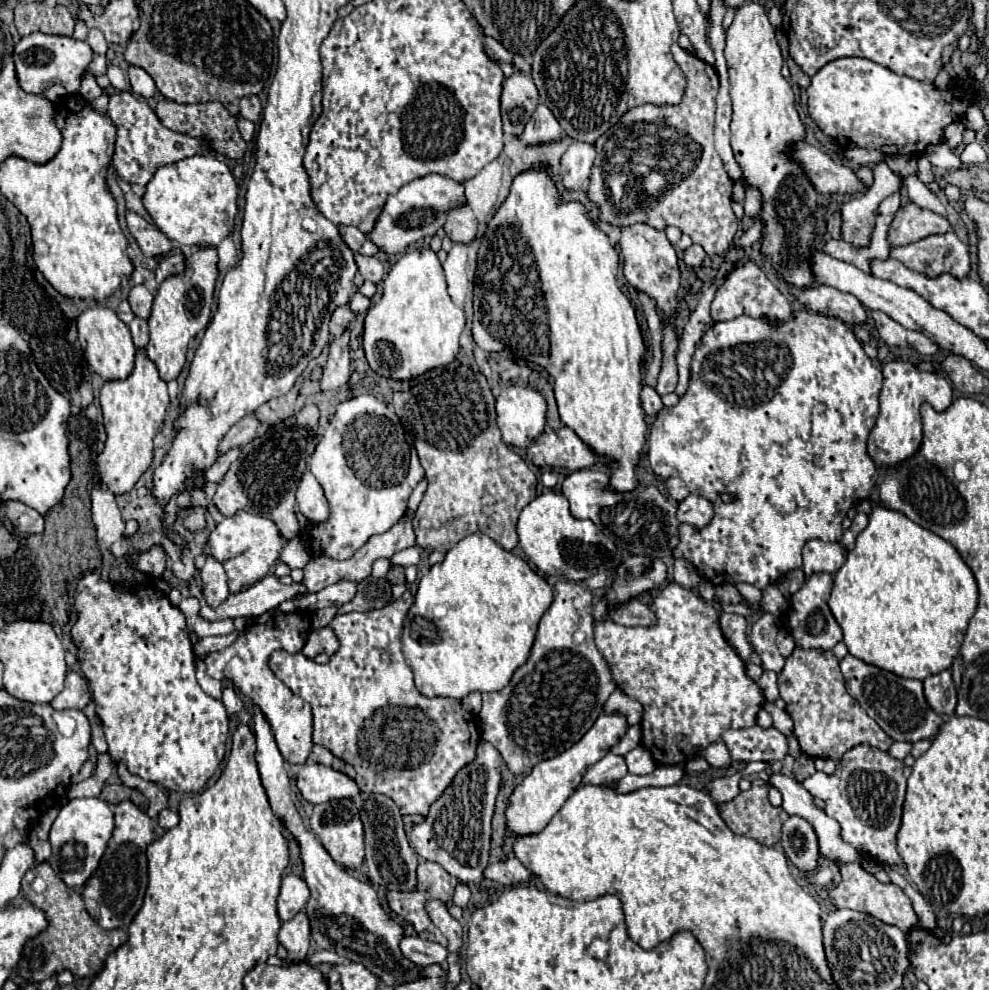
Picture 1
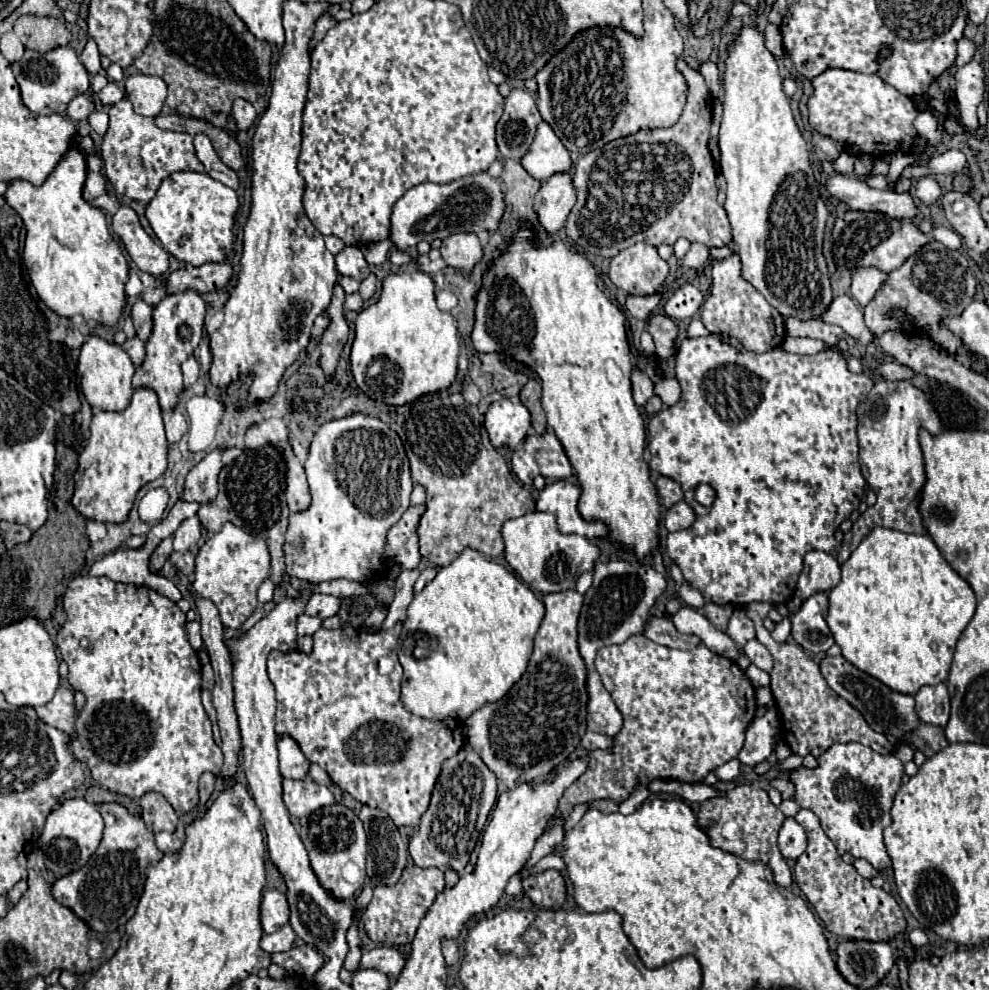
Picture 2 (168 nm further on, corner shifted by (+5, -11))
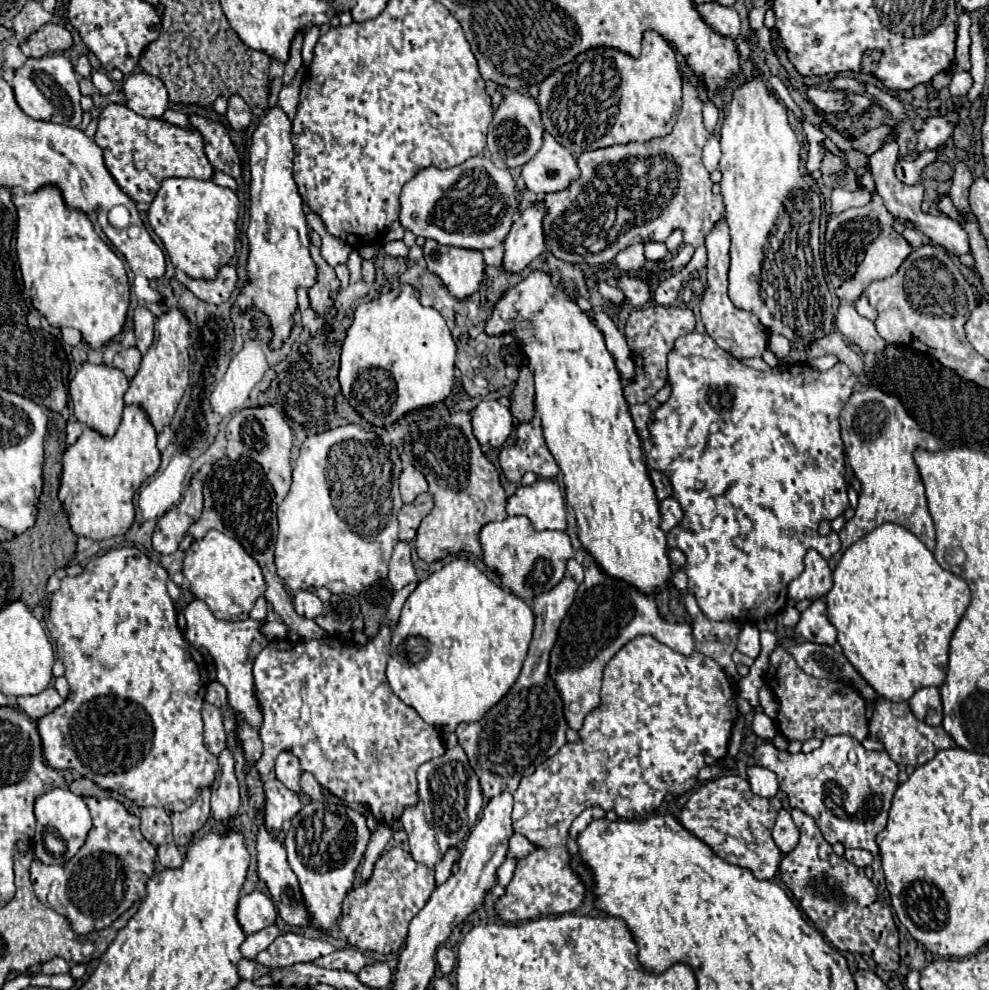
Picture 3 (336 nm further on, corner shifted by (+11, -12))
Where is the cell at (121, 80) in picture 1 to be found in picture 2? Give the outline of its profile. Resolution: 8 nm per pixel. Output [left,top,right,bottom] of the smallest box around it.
[98,80,124,106]

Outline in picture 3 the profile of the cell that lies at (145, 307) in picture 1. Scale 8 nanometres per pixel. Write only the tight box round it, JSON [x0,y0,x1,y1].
[134,307,156,355]

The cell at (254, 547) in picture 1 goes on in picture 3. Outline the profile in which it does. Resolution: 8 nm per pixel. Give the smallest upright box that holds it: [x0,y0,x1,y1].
[182,531,266,621]

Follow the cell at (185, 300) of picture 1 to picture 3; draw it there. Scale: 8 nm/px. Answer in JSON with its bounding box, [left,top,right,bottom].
[124,309,190,435]

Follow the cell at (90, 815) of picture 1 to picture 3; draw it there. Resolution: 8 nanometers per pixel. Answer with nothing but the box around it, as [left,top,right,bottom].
[34,789,92,865]

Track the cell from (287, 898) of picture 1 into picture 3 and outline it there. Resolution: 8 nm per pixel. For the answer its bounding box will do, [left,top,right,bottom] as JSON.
[236,891,276,933]

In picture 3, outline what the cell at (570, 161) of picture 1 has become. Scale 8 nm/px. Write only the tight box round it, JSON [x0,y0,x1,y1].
[502,203,546,273]

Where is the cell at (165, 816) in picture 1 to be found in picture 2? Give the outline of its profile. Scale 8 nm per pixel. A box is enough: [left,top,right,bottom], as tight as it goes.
[156,832,182,854]

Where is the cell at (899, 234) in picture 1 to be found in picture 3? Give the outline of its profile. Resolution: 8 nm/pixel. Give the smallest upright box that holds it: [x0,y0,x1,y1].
[824,193,912,303]

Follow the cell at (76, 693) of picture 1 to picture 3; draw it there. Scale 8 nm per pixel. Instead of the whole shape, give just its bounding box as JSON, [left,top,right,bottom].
[16,687,64,719]

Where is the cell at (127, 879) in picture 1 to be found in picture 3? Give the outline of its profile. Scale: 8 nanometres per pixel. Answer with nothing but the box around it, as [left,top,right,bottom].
[30,797,156,935]

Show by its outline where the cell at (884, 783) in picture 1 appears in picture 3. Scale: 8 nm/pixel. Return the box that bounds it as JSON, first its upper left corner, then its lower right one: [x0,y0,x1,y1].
[754,735,898,855]

